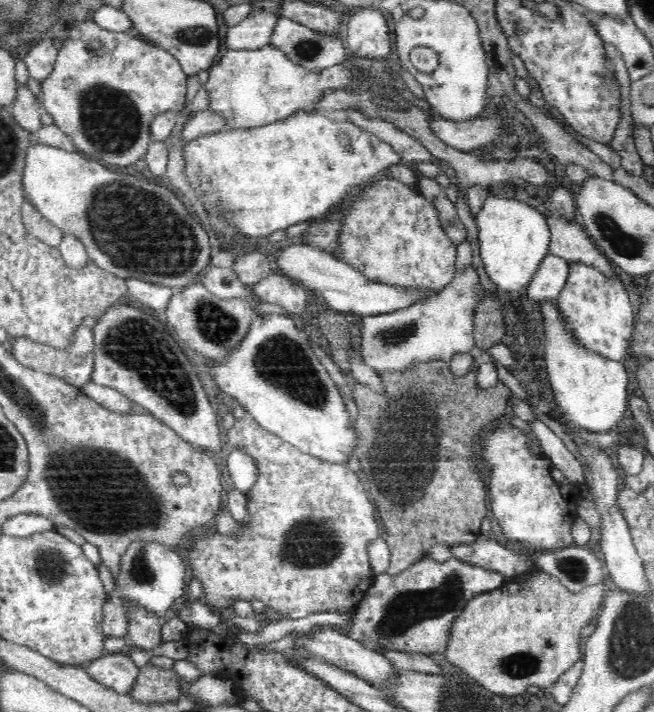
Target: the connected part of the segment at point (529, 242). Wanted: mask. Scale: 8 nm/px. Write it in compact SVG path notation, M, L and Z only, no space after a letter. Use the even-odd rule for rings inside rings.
M488 194L482 208L475 218L478 225L478 245L480 245L480 258L484 264L484 270L490 280L502 291L518 291L528 286L534 278L534 274L541 267L542 260L549 254L551 232L546 217L527 203L518 200L506 200L499 196Z

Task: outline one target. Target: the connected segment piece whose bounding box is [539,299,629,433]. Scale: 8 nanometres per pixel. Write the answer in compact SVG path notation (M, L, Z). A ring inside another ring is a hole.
M542 300L539 302L542 312L542 322L545 327L545 361L547 364L548 379L552 385L553 402L560 409L568 422L580 429L592 432L606 432L614 430L618 422L624 418L624 412L628 409L628 374L623 363L608 360L606 357L588 349L580 343L574 329L570 329L569 318L562 314L559 302L553 300Z

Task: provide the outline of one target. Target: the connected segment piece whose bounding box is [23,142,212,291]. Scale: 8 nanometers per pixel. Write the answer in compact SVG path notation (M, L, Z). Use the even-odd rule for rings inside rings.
M34 142L34 146L28 150L27 159L25 160L23 187L25 191L26 199L29 200L37 209L38 212L43 214L46 220L49 220L52 224L55 224L64 234L74 235L78 238L87 249L87 256L92 262L94 262L99 268L113 273L115 276L122 276L122 279L136 278L137 280L143 280L143 282L150 282L151 284L160 284L168 288L172 288L175 291L181 291L184 286L190 286L190 282L196 280L198 272L206 271L206 264L210 262L212 258L212 250L210 250L210 240L207 230L204 230L204 226L200 226L200 221L196 222L196 218L192 218L188 214L188 210L182 206L182 202L166 188L162 186L156 186L148 182L148 179L144 179L138 173L118 173L109 170L105 165L102 165L100 161L90 160L82 155L78 151L68 152L64 149L44 145L40 142Z

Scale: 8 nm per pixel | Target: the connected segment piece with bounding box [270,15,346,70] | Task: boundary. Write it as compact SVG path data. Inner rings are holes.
M279 15L270 45L277 46L294 64L306 69L324 69L338 64L346 54L334 33L322 33Z

